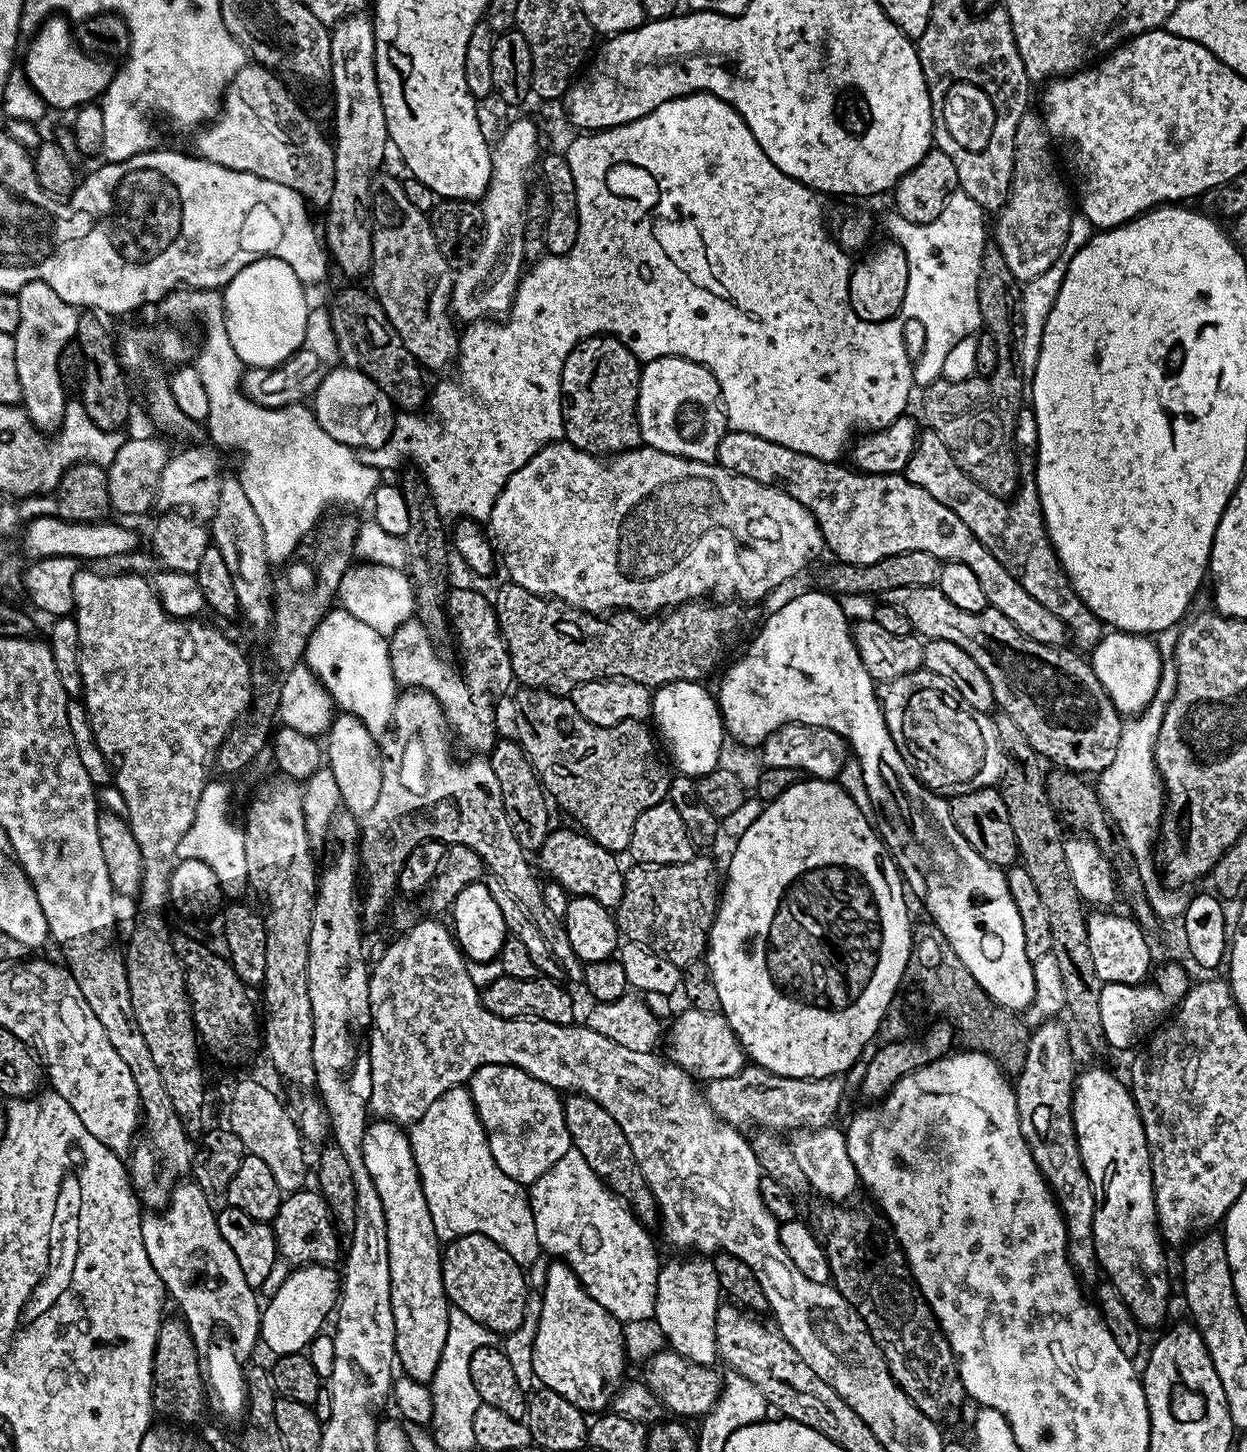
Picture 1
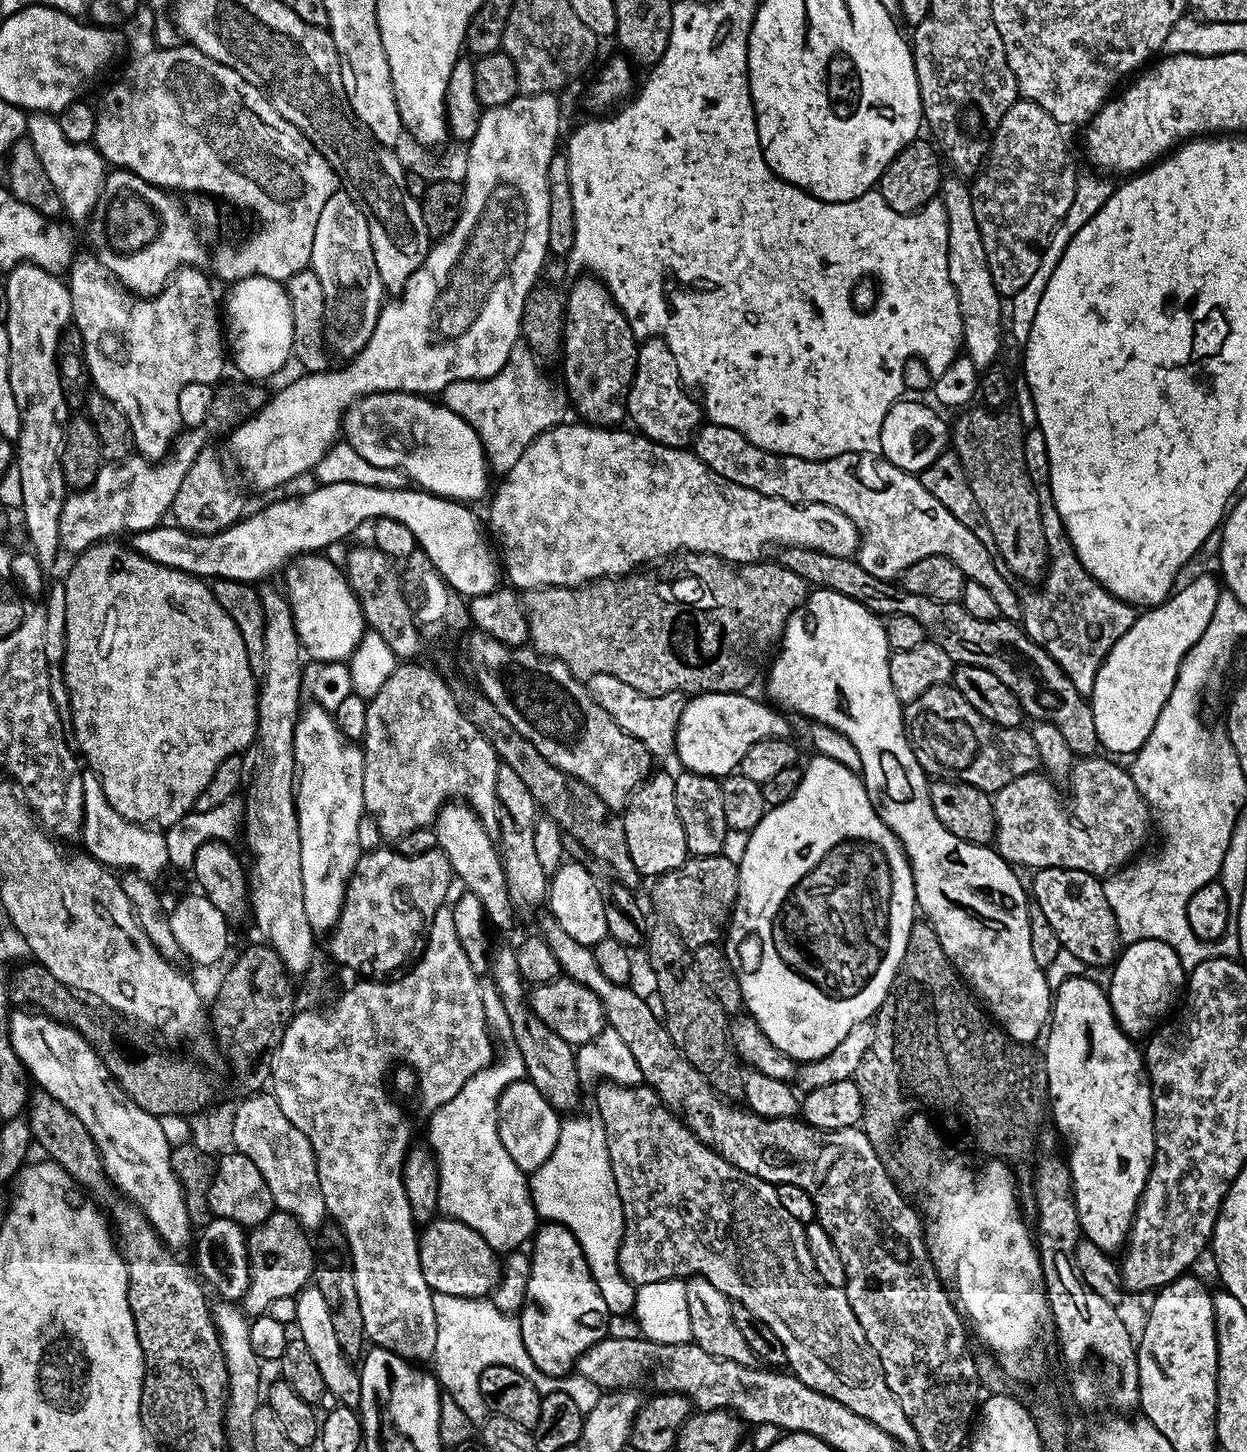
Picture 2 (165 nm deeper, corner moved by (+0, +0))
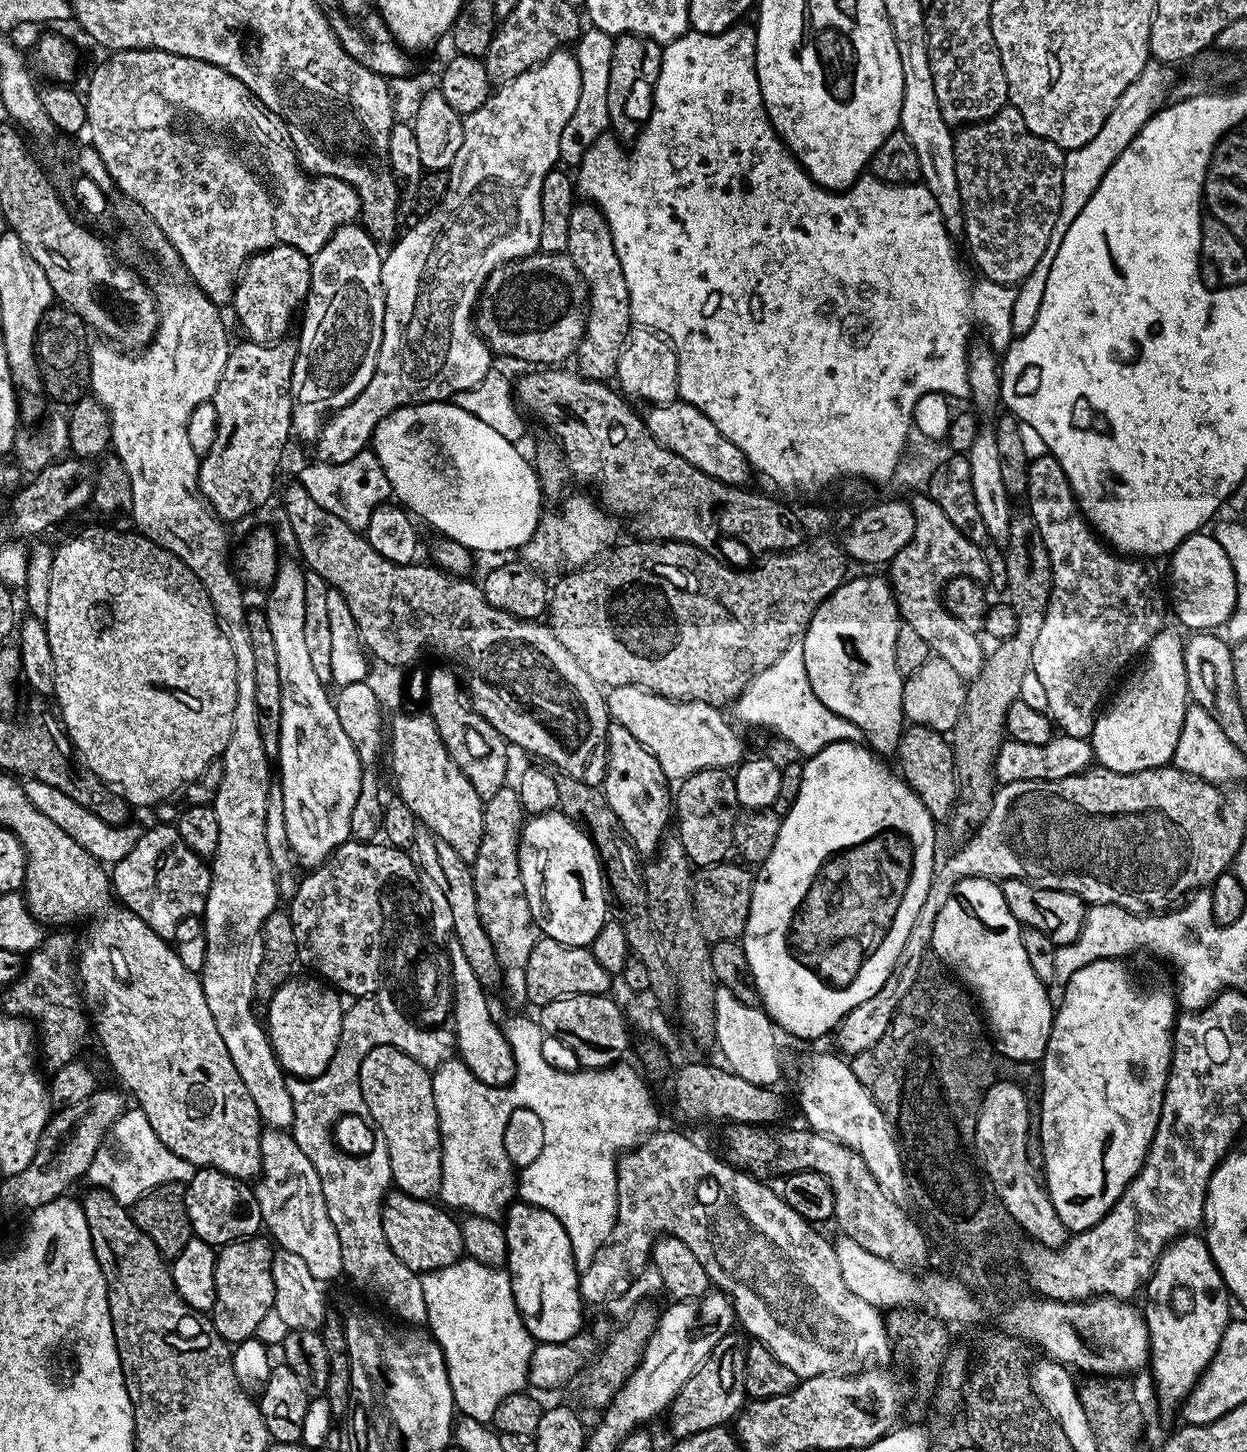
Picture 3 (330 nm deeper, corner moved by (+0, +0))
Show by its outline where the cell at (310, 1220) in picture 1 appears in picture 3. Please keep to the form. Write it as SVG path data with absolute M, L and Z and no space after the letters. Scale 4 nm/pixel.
M260 1234L247 1240L235 1240L233 1244L225 1244L217 1251L214 1268L216 1304L211 1310L210 1319L218 1335L228 1341L229 1345L235 1346L243 1340L253 1339L258 1322L262 1321L267 1311L273 1309L273 1253L273 1245Z

